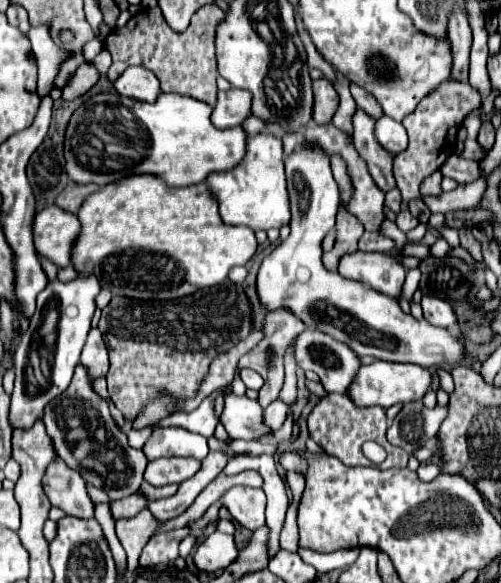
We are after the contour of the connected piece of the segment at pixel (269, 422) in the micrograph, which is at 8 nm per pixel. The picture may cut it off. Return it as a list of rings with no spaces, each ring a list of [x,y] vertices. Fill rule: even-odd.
[[[273,401],[273,405],[269,405],[269,409],[265,409],[263,413],[263,421],[269,429],[279,429],[283,425],[287,417],[287,405],[283,401]]]

